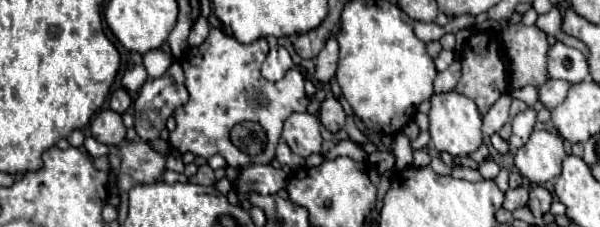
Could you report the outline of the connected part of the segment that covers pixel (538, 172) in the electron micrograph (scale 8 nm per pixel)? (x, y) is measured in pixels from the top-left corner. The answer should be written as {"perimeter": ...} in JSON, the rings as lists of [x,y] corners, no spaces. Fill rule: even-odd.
{"perimeter":[[[535,129],[529,141],[515,153],[515,167],[531,183],[547,183],[561,173],[563,157],[563,139],[545,129]]]}

